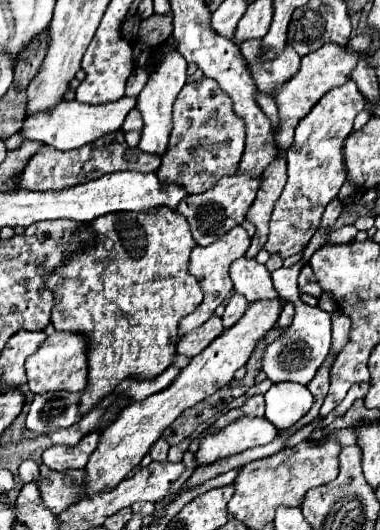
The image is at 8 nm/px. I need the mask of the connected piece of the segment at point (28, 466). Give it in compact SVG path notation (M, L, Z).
M23 460L23 464L19 466L19 480L27 484L27 482L35 482L37 476L39 476L39 466L33 460Z

